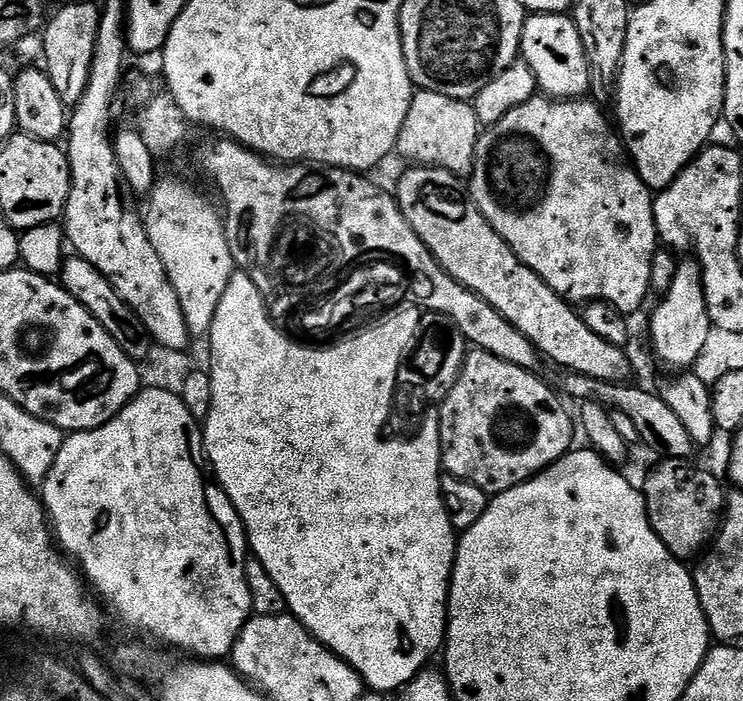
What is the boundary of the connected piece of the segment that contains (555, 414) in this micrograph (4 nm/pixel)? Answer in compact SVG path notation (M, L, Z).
M472 350L465 355L460 375L447 389L438 413L440 462L447 475L462 478L489 494L499 494L531 480L535 473L568 455L573 447L573 417L571 420L560 405L561 397L555 391L552 393L536 375L535 371L502 362L502 358L494 358L489 352Z

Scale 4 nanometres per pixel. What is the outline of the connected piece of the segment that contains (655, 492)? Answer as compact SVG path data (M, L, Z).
M666 458L660 464L642 484L648 520L667 549L687 561L705 547L708 534L717 527L726 503L726 490L712 473L692 465L691 461Z

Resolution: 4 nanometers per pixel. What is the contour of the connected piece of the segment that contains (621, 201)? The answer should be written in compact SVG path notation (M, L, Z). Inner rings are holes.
M543 94L533 96L530 102L522 102L510 114L498 118L498 122L487 125L481 131L476 149L474 164L470 173L470 199L478 211L490 222L492 229L514 250L514 254L534 274L541 276L564 300L573 306L583 306L593 302L609 304L620 314L636 312L644 304L648 291L652 288L652 259L658 249L656 223L652 209L653 193L642 182L614 127L613 121L604 117L605 109L591 98L574 100L554 100Z

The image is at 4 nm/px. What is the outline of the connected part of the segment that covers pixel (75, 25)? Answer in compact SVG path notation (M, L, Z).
M68 4L60 8L43 25L44 63L43 67L58 90L58 98L66 106L75 106L86 93L90 81L90 62L94 58L94 42L100 25L100 8L92 4Z

